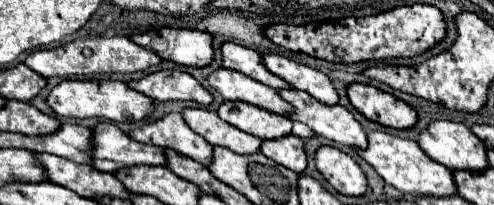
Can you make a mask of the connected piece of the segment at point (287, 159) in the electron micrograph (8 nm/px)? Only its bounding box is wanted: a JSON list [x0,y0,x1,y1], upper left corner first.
[260,136,306,174]

